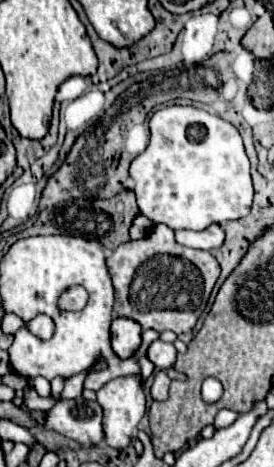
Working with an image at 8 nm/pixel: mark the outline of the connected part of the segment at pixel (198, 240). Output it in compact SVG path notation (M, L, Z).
M211 224L211 228L205 228L203 232L191 232L191 230L175 230L175 240L189 248L199 250L215 250L223 244L223 230L219 224Z

